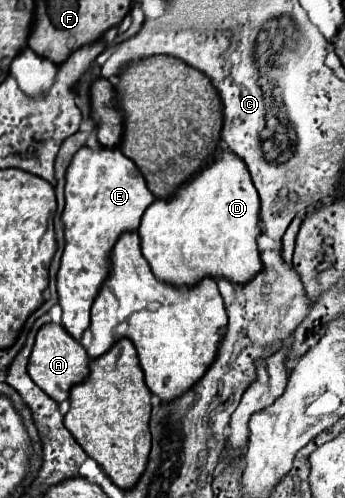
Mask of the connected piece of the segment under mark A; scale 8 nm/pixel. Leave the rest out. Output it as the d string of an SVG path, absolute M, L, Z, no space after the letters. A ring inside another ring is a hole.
M48 323L36 335L36 343L28 363L28 373L48 397L52 397L56 403L62 403L68 401L70 389L88 377L88 363L90 361L86 349L76 339L72 339L62 325Z

